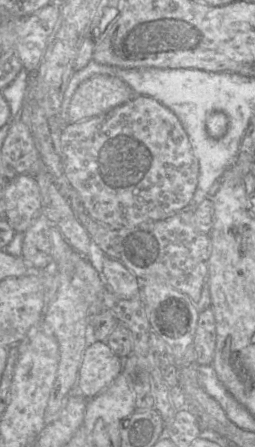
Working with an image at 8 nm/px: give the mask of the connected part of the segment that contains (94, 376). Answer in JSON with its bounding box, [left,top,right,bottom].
[78,342,124,399]

